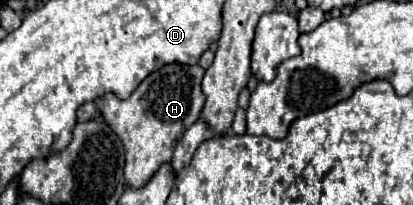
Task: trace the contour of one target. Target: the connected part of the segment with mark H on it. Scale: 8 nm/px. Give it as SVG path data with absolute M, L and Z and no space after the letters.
M165 64L151 72L127 100L119 100L113 92L99 98L97 106L103 120L113 128L125 148L127 186L141 188L163 162L171 160L175 144L201 118L205 106L205 94L201 90L203 74L205 70L199 64Z

